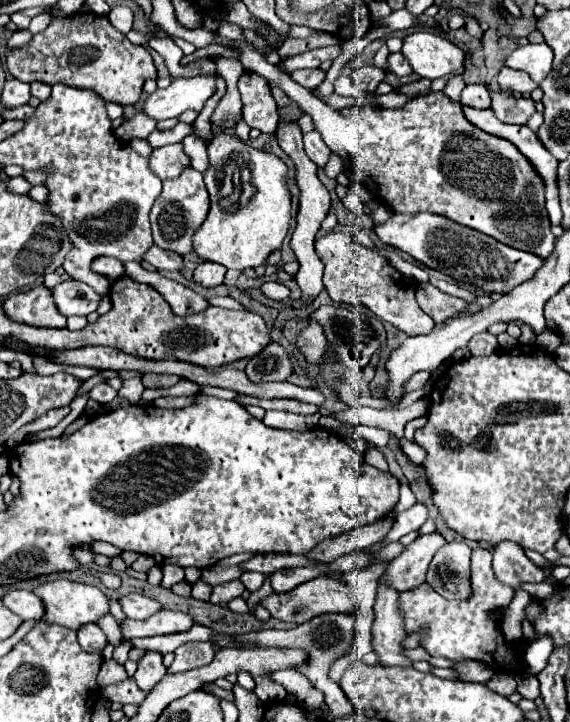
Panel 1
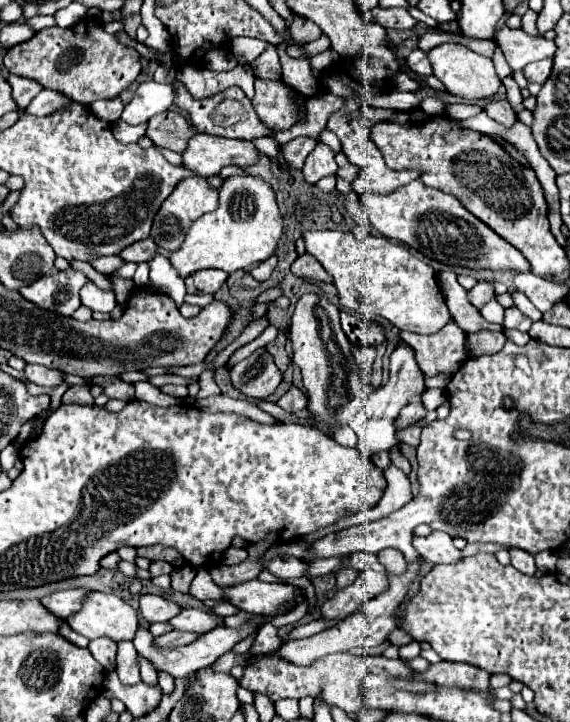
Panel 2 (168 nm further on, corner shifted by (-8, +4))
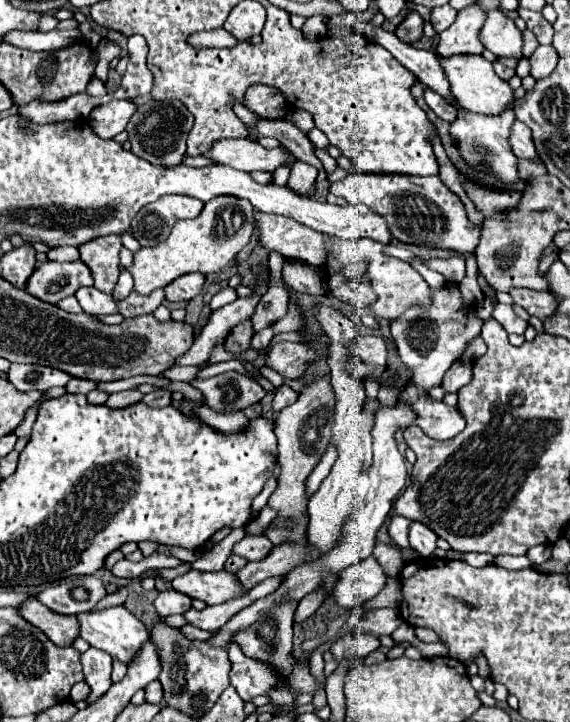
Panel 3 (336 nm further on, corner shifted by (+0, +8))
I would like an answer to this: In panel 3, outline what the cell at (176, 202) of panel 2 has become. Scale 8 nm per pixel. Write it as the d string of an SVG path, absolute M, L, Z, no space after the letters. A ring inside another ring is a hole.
M168 194L158 198L158 202L146 204L134 216L132 236L140 242L140 246L154 246L170 234L174 222L184 218L196 218L204 208L204 202L194 200L184 194Z

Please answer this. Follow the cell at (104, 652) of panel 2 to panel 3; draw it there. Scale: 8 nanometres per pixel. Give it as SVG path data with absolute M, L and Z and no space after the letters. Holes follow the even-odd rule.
M88 648L82 654L82 666L84 666L84 682L90 686L90 694L84 698L84 702L94 704L112 686L110 680L112 658L98 648Z

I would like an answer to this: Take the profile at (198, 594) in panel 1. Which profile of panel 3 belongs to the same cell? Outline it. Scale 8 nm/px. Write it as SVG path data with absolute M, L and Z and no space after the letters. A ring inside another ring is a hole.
M188 570L186 574L176 576L172 580L172 588L190 598L198 598L206 604L222 604L246 592L238 584L238 580L226 570L220 570L220 572Z

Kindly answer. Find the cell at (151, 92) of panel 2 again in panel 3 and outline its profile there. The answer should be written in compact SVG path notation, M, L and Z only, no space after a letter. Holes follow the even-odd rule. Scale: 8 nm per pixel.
M112 100L104 106L94 108L88 116L88 124L90 128L94 128L96 136L110 140L126 128L126 122L134 112L136 104L132 104L130 100Z

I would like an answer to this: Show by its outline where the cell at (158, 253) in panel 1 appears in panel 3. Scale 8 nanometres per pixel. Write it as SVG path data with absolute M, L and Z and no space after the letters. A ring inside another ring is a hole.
M98 236L98 240L90 240L90 244L82 244L78 248L80 260L92 270L94 274L94 288L112 294L114 284L120 275L120 252L122 244L120 238L114 236Z

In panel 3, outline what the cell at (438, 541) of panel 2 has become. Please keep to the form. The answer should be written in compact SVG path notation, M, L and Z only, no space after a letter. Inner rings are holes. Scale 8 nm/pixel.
M412 522L410 530L408 530L408 538L410 538L412 548L420 556L430 556L434 552L434 548L436 548L436 534L430 528L426 528L424 524Z

